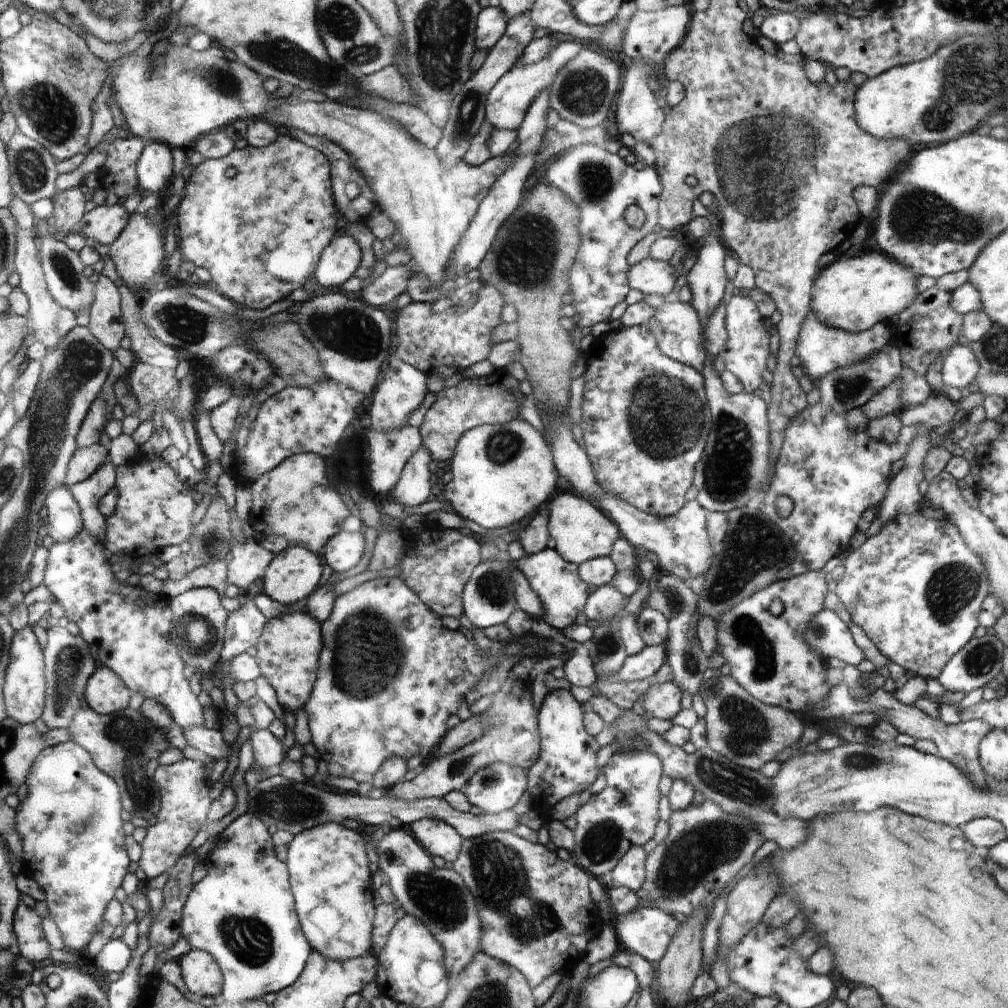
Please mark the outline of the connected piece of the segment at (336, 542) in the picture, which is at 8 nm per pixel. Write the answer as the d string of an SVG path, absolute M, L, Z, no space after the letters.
M364 530L350 533L340 531L331 541L328 541L322 550L322 554L334 572L343 575L350 572L350 568L362 558L366 552L366 540Z

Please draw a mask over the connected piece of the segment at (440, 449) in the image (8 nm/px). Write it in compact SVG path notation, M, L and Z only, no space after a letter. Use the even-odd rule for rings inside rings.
M495 369L489 375L461 379L455 386L437 392L435 402L417 428L422 437L421 444L430 451L434 462L450 460L455 454L454 446L458 446L463 434L478 425L503 425L514 419L522 419L519 408L525 395L518 385L519 380L508 371Z

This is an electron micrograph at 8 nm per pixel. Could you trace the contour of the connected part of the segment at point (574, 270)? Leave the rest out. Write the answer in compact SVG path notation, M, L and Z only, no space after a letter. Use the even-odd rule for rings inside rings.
M584 143L573 145L562 158L554 161L552 166L546 172L548 182L564 191L567 198L571 198L580 207L579 231L582 238L582 244L579 246L578 256L575 258L575 264L572 265L569 281L571 284L571 292L574 295L572 305L576 307L578 315L581 316L578 326L573 332L573 341L576 346L580 346L582 337L582 328L585 326L594 326L602 320L606 320L612 312L612 308L622 302L628 294L628 255L632 248L638 244L647 234L654 230L654 226L659 223L658 220L658 196L663 192L658 175L651 167L645 167L643 170L634 170L632 166L628 166L618 153L608 154L606 149L598 148L598 146ZM628 206L640 206L646 214L646 221L640 228L632 227L626 223L624 219L624 210Z

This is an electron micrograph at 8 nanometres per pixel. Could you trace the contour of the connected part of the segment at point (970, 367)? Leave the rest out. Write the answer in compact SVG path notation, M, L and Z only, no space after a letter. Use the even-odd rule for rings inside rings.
M959 344L949 348L949 353L943 358L941 366L946 389L952 386L960 389L968 388L975 382L980 371L982 369L976 360L974 350Z

